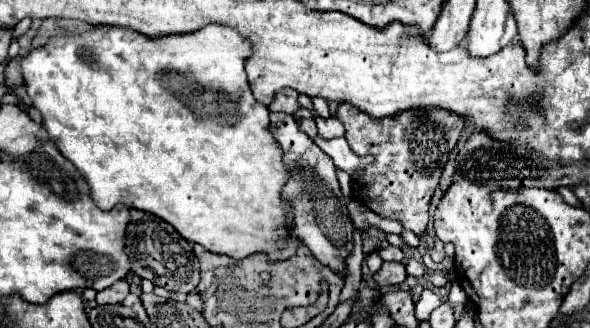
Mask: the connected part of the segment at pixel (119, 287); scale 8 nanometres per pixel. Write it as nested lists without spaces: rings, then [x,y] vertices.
[[[116,281],[114,285],[110,285],[108,289],[100,291],[96,295],[96,301],[98,303],[120,303],[126,299],[126,295],[130,293],[130,287],[126,281]]]

